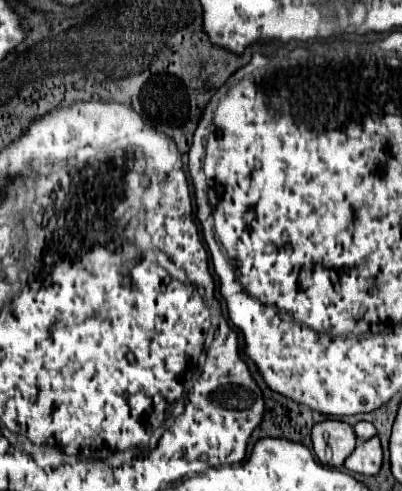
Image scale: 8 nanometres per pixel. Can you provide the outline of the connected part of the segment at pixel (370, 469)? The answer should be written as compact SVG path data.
M378 437L358 443L344 463L346 469L362 475L376 475L380 471L380 465L382 465L382 447Z

